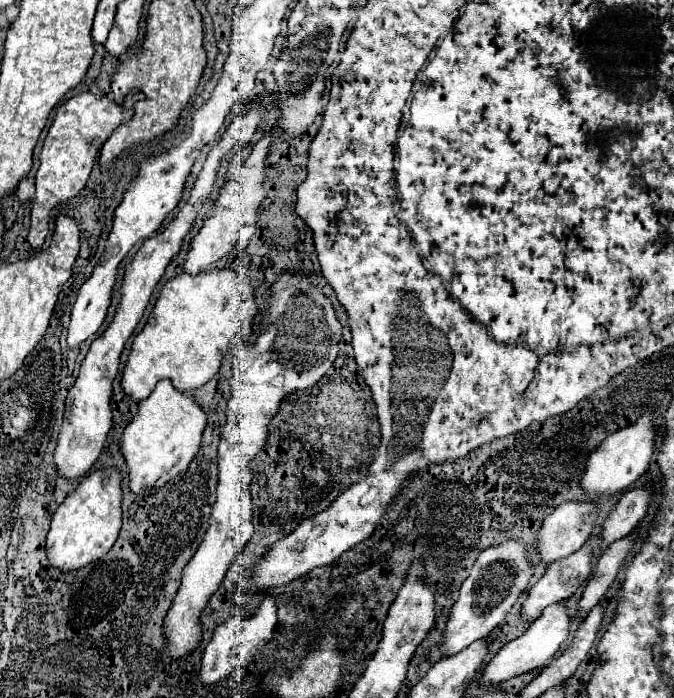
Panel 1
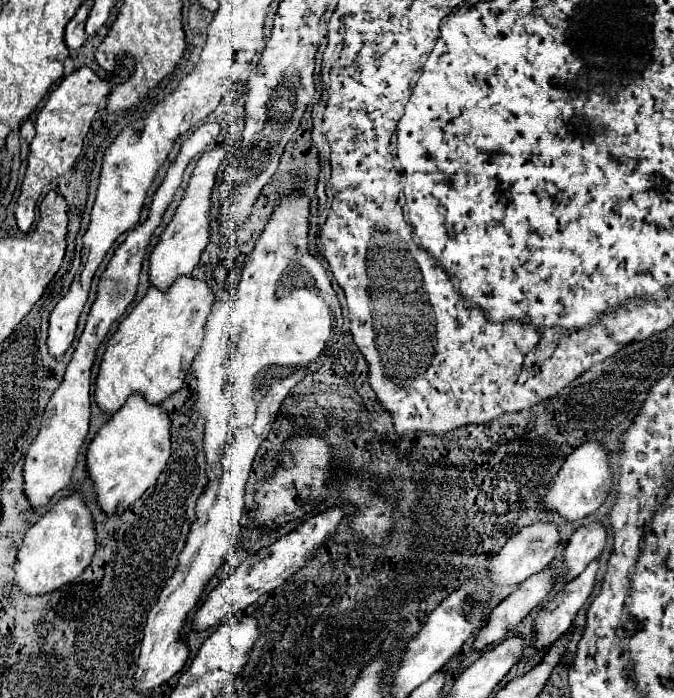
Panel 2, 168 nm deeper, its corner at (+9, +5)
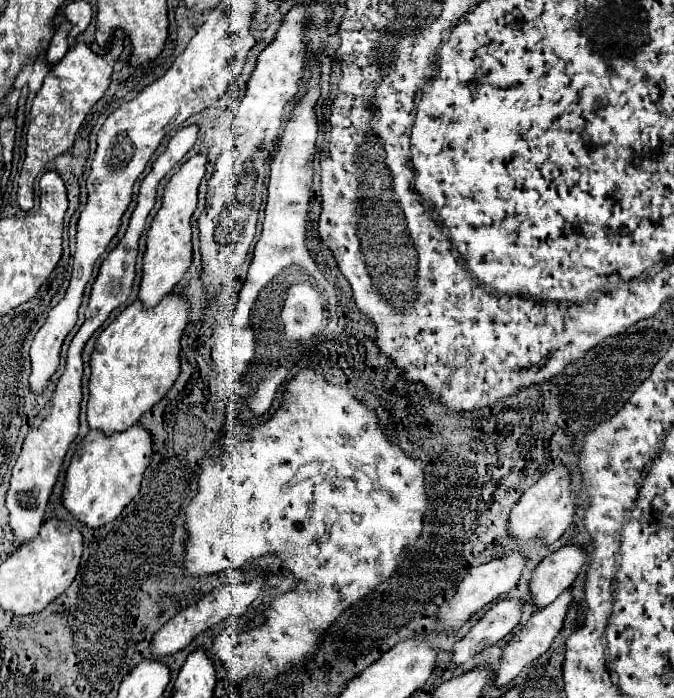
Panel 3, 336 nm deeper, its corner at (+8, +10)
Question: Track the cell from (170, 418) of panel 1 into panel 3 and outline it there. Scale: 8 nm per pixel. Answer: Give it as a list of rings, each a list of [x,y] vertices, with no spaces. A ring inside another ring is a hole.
[[[140,424],[114,436],[104,436],[100,432],[88,432],[88,436],[78,444],[70,466],[66,470],[66,480],[62,488],[64,508],[88,528],[100,528],[112,522],[124,506],[138,494],[140,480],[148,462],[152,458],[150,432]]]

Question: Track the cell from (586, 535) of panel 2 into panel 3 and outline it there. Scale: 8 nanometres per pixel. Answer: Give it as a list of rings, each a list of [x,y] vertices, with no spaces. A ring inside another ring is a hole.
[[[568,544],[554,554],[550,554],[532,570],[530,578],[530,602],[536,610],[554,602],[564,590],[572,586],[582,568],[586,554],[580,546]]]

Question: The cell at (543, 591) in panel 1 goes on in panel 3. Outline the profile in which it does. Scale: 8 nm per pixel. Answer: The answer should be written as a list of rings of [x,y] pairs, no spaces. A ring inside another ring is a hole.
[[[500,600],[496,602],[478,622],[476,626],[454,646],[452,652],[452,664],[460,666],[474,654],[482,652],[484,648],[496,644],[506,634],[512,632],[512,628],[520,622],[524,602],[522,600]]]

